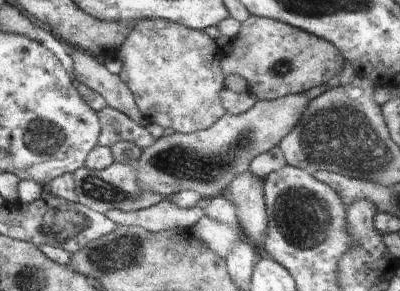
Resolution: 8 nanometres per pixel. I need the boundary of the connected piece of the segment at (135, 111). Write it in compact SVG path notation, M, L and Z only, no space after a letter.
M76 49L71 58L72 70L77 82L103 96L109 107L120 110L137 124L146 128L150 127L149 120L140 111L134 94L125 81L121 80L119 74L111 73L102 60L95 58L87 51Z

